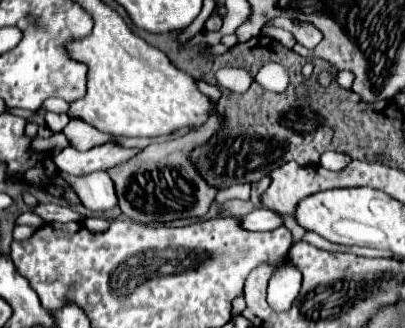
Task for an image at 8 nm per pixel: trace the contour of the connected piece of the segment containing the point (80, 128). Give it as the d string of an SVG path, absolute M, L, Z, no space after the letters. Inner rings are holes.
M70 119L70 123L66 125L66 129L62 133L68 137L72 147L76 147L80 151L96 147L98 143L106 143L106 139L120 139L120 137L112 137L112 135L102 135L102 131L98 131L96 127L92 127L90 123L86 123L82 119Z

